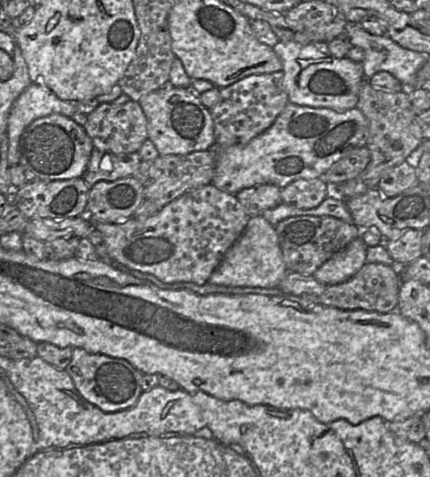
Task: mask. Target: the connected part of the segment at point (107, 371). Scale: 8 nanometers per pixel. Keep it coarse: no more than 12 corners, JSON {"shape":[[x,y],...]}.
{"shape":[[74,348],[65,371],[103,412],[126,410],[144,374],[124,359]]}

